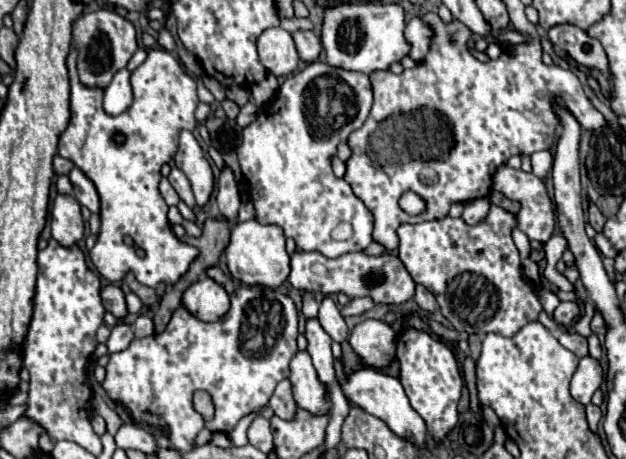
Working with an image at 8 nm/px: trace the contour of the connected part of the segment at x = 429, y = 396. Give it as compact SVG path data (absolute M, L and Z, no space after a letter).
M404 331L398 337L398 361L400 361L400 383L410 399L410 405L420 413L428 425L430 437L440 441L458 423L458 399L464 387L454 353L438 341L434 335L424 331Z

